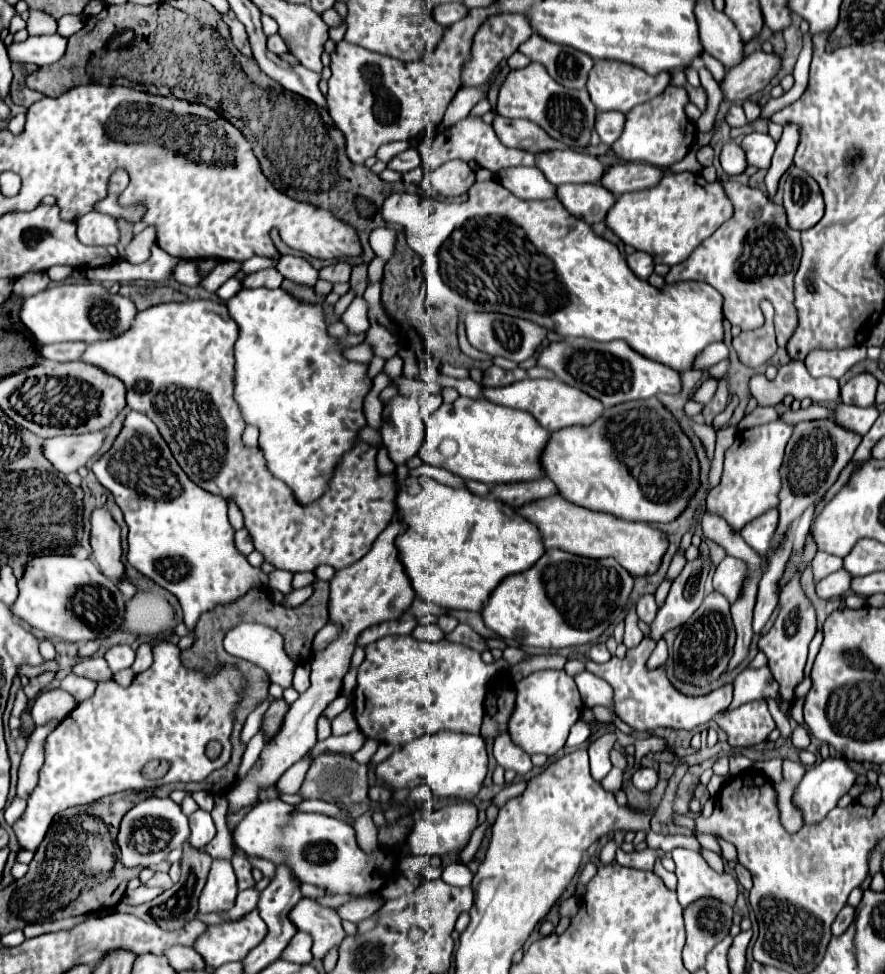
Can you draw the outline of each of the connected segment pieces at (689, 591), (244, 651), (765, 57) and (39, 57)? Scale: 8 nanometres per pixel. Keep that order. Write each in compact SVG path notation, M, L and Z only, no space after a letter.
M698 557L696 561L688 561L684 571L674 579L672 589L660 607L654 623L650 625L650 637L660 639L666 631L684 625L692 613L700 607L704 599L704 583L708 577L710 563Z
M240 623L226 633L223 642L231 655L264 667L270 681L276 681L284 689L292 685L297 663L286 655L284 639L274 629Z
M756 51L748 55L740 65L726 73L724 83L720 85L726 101L742 103L752 95L760 93L780 71L782 59L776 53Z
M58 33L28 37L22 43L12 43L8 47L8 57L12 63L40 63L50 65L56 63L66 51L66 39Z

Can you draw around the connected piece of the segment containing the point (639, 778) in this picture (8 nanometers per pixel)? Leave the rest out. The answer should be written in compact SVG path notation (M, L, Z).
M642 767L632 775L632 783L640 791L652 791L658 785L658 773L654 769Z

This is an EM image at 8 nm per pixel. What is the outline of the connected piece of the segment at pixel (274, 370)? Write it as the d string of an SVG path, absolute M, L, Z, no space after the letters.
M278 287L278 289L242 289L226 305L228 305L230 317L238 323L238 329L240 329L236 345L234 345L234 361L236 361L236 367L234 367L234 399L240 407L240 413L242 413L246 425L254 425L254 427L260 429L258 441L260 441L260 449L264 453L268 471L292 489L292 493L294 493L296 501L300 501L300 505L308 505L312 501L318 501L318 497L322 497L328 491L328 481L332 479L336 465L340 465L340 457L344 453L348 453L348 449L352 449L360 443L358 433L364 427L364 397L370 393L370 385L372 385L372 379L368 377L368 365L348 361L344 357L346 345L342 345L338 337L332 337L328 333L326 313L324 313L322 305L300 301L300 299L292 297L288 291L284 291L282 287Z

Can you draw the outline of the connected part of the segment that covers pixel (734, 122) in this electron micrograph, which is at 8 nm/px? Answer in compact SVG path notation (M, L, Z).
M732 105L730 109L728 109L728 113L726 113L726 123L730 125L730 127L744 127L748 121L746 121L746 115L744 115L744 111L742 111L742 107L740 105Z

